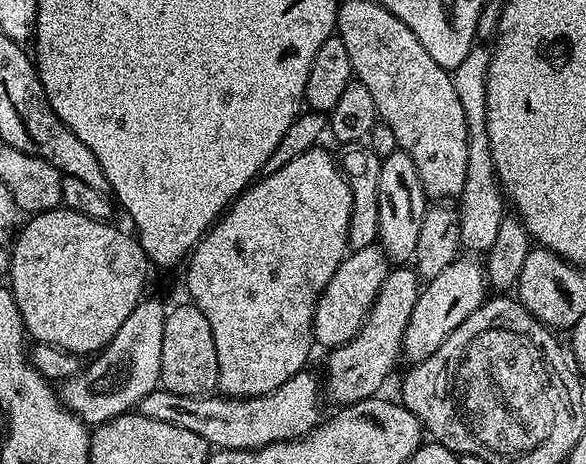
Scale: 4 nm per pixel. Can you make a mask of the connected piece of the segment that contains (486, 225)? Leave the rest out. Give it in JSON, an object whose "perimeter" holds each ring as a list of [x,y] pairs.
{"perimeter":[[[475,46],[467,57],[452,71],[455,92],[462,103],[468,126],[467,178],[459,197],[458,216],[460,218],[460,240],[462,247],[486,253],[495,242],[499,232],[499,222],[505,215],[505,199],[500,184],[497,183],[494,160],[491,158],[490,138],[486,128],[486,74],[489,69],[490,51]]]}

